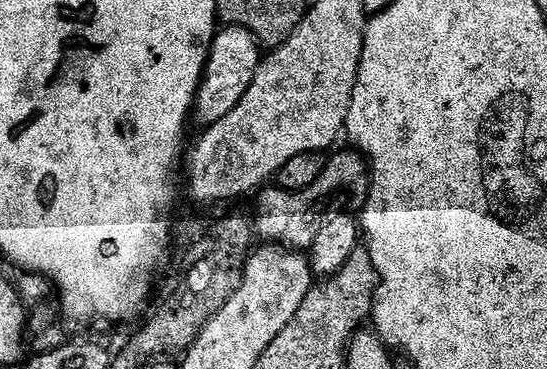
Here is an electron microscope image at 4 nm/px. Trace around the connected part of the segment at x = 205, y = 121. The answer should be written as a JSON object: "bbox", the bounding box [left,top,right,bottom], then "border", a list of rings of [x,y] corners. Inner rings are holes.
{"bbox":[194,25,261,128],"border":[[[224,25],[216,33],[207,57],[203,83],[199,85],[199,94],[195,97],[194,121],[199,121],[200,127],[206,128],[229,116],[229,112],[237,108],[241,96],[245,96],[249,84],[253,84],[253,76],[257,76],[260,61],[261,47],[258,40],[245,28]]]}

